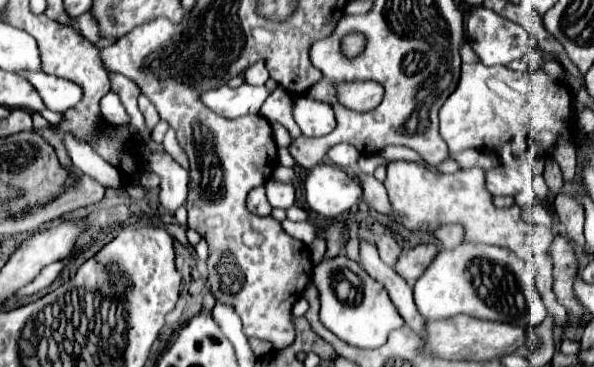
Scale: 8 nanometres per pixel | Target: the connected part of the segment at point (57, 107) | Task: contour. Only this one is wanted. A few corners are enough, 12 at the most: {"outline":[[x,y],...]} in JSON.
{"outline":[[21,70],[49,110],[67,112],[83,98],[71,80]]}

